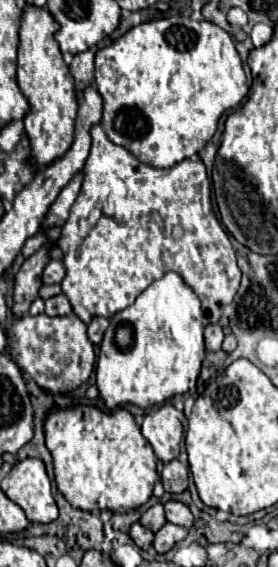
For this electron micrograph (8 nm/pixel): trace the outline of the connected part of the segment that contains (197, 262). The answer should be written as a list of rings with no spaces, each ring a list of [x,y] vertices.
[[[97,124],[93,126],[91,130],[91,138],[93,138],[93,146],[91,146],[91,154],[85,162],[85,178],[83,178],[83,186],[81,186],[81,192],[75,200],[75,204],[71,206],[71,216],[67,218],[67,222],[63,224],[63,230],[61,230],[61,238],[59,238],[59,248],[65,252],[63,256],[63,264],[67,268],[67,276],[65,280],[61,282],[61,288],[63,288],[63,294],[69,298],[71,306],[73,306],[73,312],[85,322],[89,324],[93,320],[93,316],[105,316],[105,318],[111,318],[115,312],[131,306],[135,302],[135,298],[157,278],[161,278],[165,272],[173,270],[177,274],[181,274],[185,278],[185,282],[189,282],[189,286],[195,290],[195,294],[199,296],[201,300],[201,308],[203,308],[203,316],[205,316],[205,324],[217,324],[221,314],[223,314],[223,308],[229,306],[239,290],[239,282],[241,282],[241,270],[237,266],[237,260],[235,260],[235,250],[231,246],[231,240],[227,236],[227,232],[223,230],[221,222],[217,220],[215,212],[213,212],[213,204],[211,204],[211,184],[209,184],[209,178],[207,178],[207,170],[205,170],[205,164],[201,160],[183,160],[179,162],[177,166],[173,168],[153,168],[153,166],[147,166],[147,164],[141,164],[137,158],[133,158],[133,154],[129,154],[129,150],[125,150],[123,146],[117,146],[113,144],[103,128]]]

